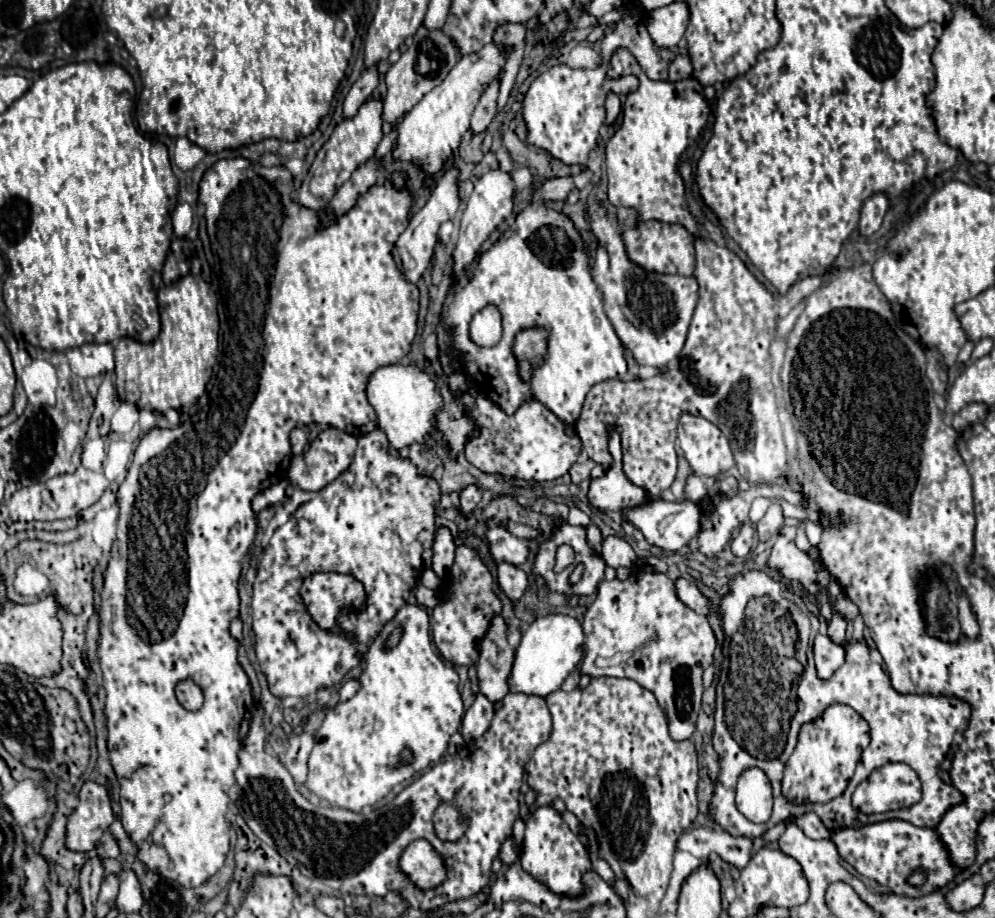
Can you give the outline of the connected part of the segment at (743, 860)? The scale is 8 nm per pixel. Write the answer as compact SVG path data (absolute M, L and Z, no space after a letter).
M692 828L692 830L686 830L678 838L676 848L690 852L698 860L706 860L712 852L716 852L728 864L742 868L752 858L754 838L746 838L746 836L734 838L734 836L730 836L728 832L722 832L722 830Z

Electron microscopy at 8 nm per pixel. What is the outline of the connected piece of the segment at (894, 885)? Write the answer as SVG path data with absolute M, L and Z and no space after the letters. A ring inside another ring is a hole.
M886 820L878 824L856 828L842 828L840 832L832 834L832 842L836 844L840 856L852 864L862 876L876 880L882 886L888 886L894 894L900 896L924 896L936 888L942 888L944 884L950 884L954 876L958 874L952 864L948 864L948 852L944 852L944 846L940 844L940 838L936 836L936 830L932 828L918 828L904 820ZM916 870L926 872L926 880L922 886L912 886L908 882L910 874Z

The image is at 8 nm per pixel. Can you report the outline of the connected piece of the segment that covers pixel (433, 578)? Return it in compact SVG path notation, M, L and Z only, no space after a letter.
M426 568L421 574L420 581L422 585L432 590L436 590L438 588L441 580L436 576L432 569Z

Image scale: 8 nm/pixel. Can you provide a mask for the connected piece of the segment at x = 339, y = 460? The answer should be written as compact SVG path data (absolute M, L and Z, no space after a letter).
M328 428L324 432L318 434L318 438L310 444L310 448L292 458L292 464L288 468L288 482L300 490L306 492L316 492L320 488L324 488L326 484L330 484L334 478L338 478L352 462L356 452L356 438L338 430L338 428Z

